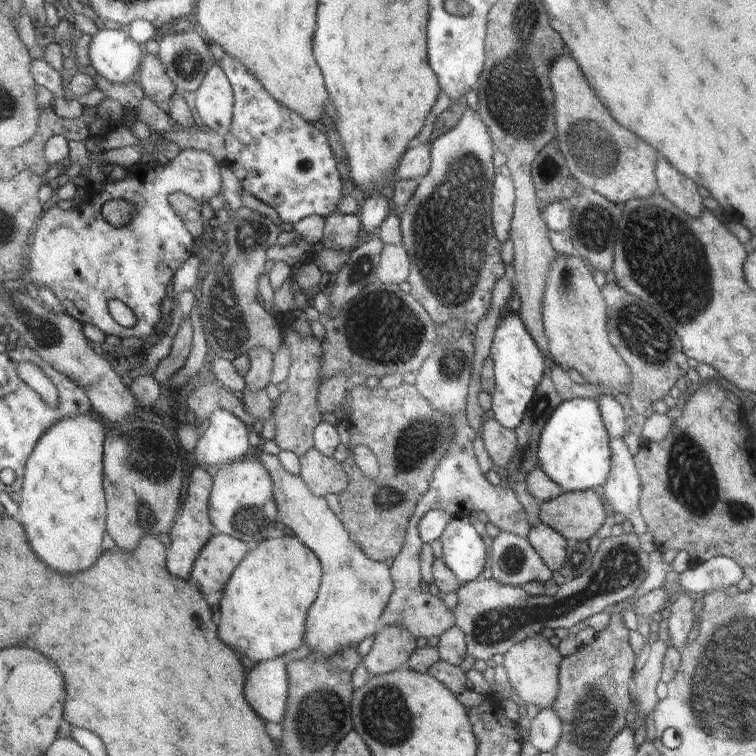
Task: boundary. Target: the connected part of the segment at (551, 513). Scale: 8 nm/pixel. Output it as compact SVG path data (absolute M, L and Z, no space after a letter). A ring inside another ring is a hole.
M593 489L562 492L540 505L539 522L554 527L571 542L588 541L604 520L604 506Z

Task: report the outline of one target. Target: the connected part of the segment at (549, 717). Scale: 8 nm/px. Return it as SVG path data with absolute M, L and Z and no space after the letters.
M550 708L542 709L527 723L530 730L529 741L540 753L552 753L562 732L559 716Z

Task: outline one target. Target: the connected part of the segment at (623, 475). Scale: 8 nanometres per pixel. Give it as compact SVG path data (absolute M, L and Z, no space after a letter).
M622 437L609 439L612 446L612 470L604 484L604 496L610 504L612 513L620 512L633 524L634 532L644 534L648 531L647 522L640 514L638 496L640 496L640 477L636 472L632 454L628 452Z

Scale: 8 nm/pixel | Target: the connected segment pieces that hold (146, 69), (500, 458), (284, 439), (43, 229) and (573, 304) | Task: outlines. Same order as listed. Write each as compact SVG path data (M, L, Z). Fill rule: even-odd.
M145 53L140 65L140 84L144 94L159 106L165 106L170 102L172 95L177 92L175 84L166 74L164 63L158 55Z
M484 418L482 440L490 460L496 466L506 468L513 460L518 440L515 430L510 430L501 425L496 419Z
M294 330L284 335L284 343L289 344L292 362L288 378L285 380L288 389L280 395L275 404L276 435L273 440L281 450L290 450L290 452L294 452L294 454L301 457L306 451L317 448L314 431L317 430L317 424L326 420L321 405L318 404L318 391L321 390L323 383L321 379L321 360L325 358L325 348L321 347L321 342L316 337L303 339Z
M180 149L179 153L166 164L156 160L153 163L133 164L122 180L106 179L97 189L88 186L87 194L72 208L63 210L58 205L47 207L42 222L33 235L32 246L28 249L28 268L24 280L26 283L35 284L38 288L46 286L53 290L62 306L65 306L66 312L75 315L82 324L92 323L108 336L113 334L122 340L132 337L144 338L152 334L154 324L158 324L160 320L162 298L166 294L168 282L176 272L176 267L183 264L195 246L194 238L186 224L169 203L169 196L180 191L199 203L204 203L209 202L217 194L222 194L222 190L220 165L206 151ZM114 198L123 198L136 208L134 218L129 224L120 228L110 225L102 217L103 203ZM109 300L124 302L136 316L136 324L128 328L114 321L108 312Z
M558 255L549 268L546 279L544 302L542 310L544 313L545 333L548 336L548 356L553 363L560 364L566 371L574 368L585 378L586 383L604 384L616 389L618 392L627 394L627 386L630 382L630 371L628 365L622 360L618 351L608 342L606 332L606 303L600 288L592 280L592 272L588 270L586 262L582 257L572 255Z

